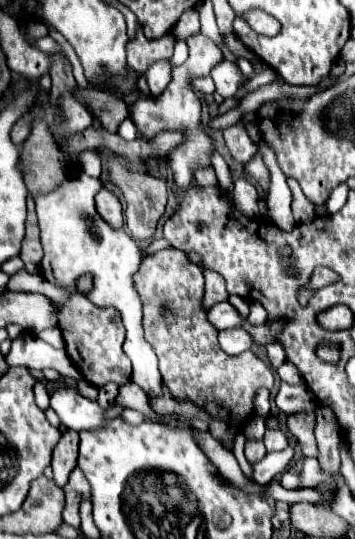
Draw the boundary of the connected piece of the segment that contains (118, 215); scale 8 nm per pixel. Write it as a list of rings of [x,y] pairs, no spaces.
[[[102,187],[102,191],[98,191],[98,195],[96,195],[96,209],[112,227],[124,227],[122,201],[108,187]]]

